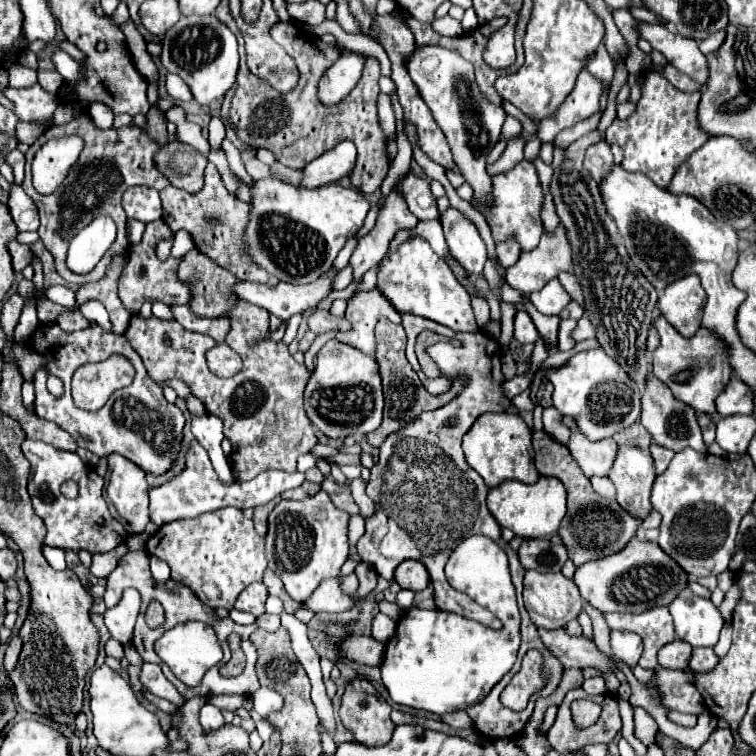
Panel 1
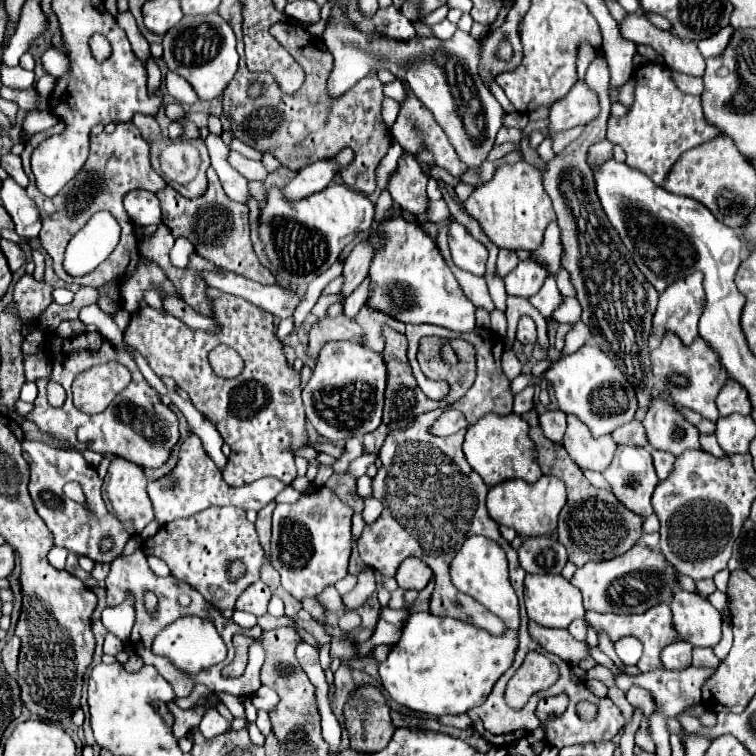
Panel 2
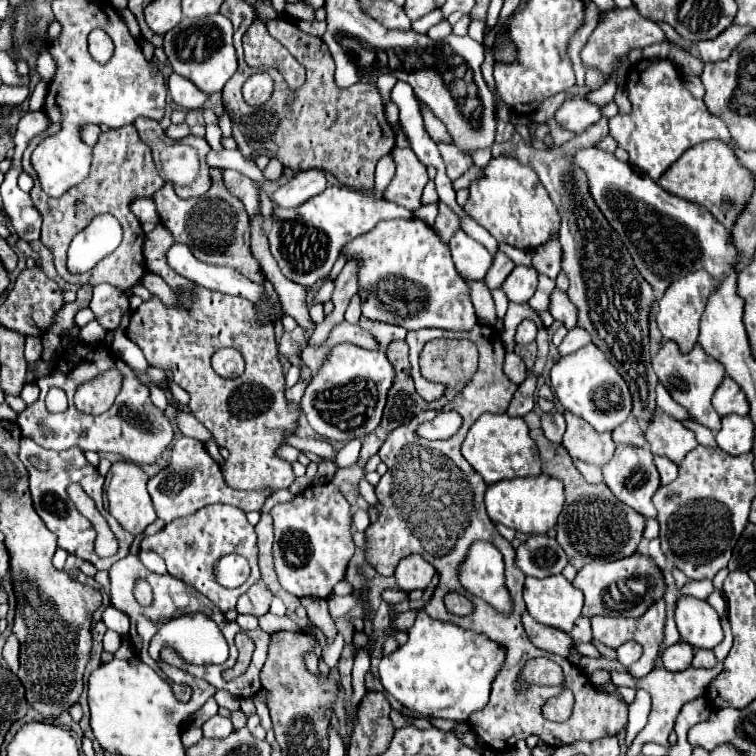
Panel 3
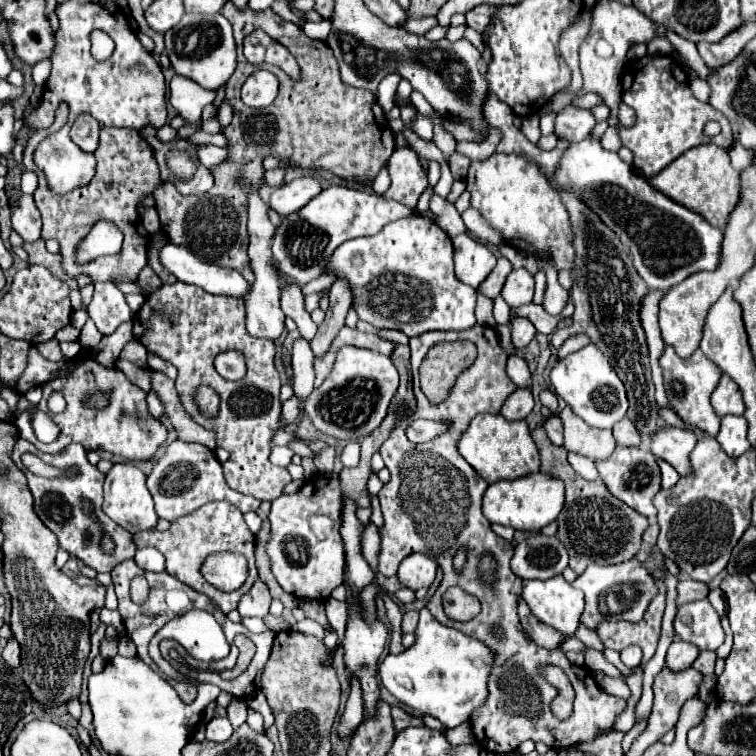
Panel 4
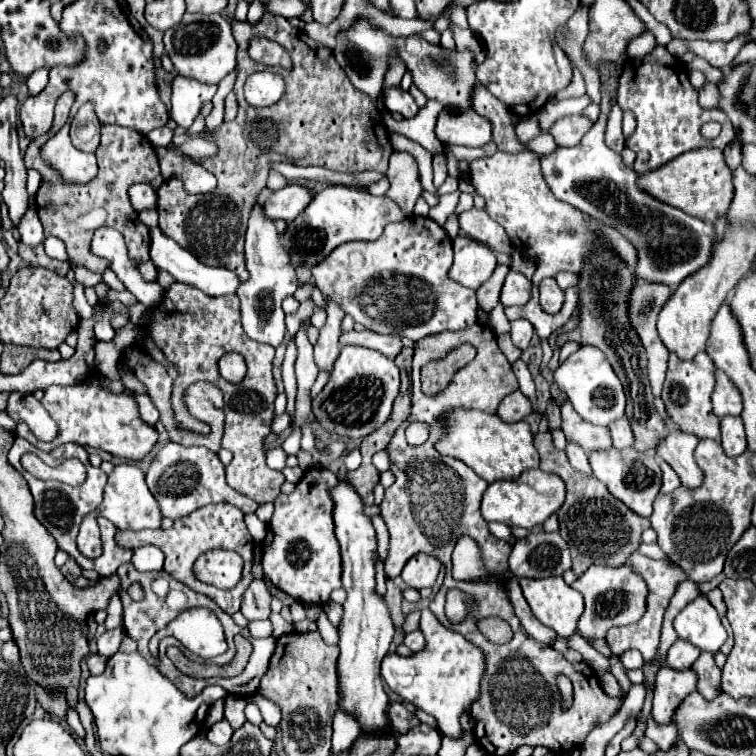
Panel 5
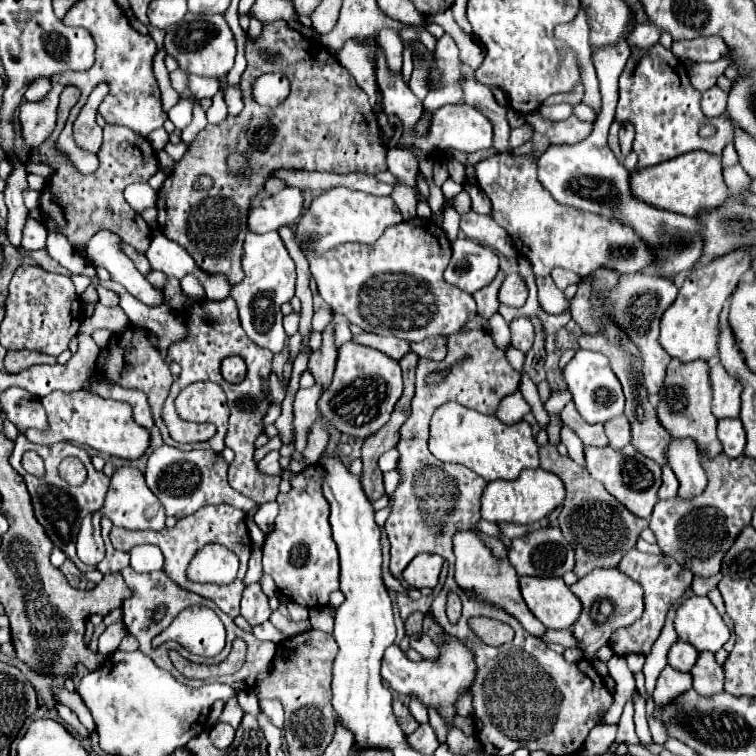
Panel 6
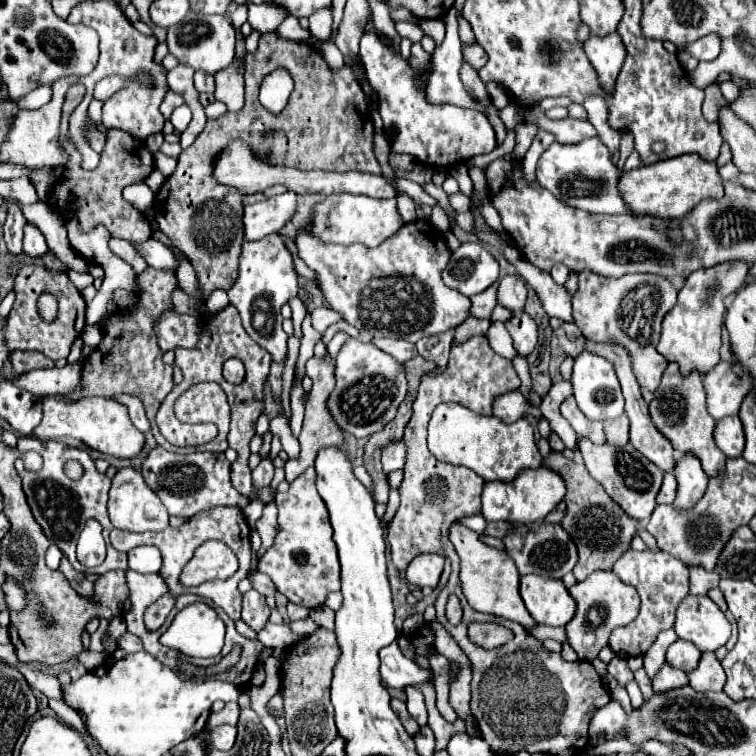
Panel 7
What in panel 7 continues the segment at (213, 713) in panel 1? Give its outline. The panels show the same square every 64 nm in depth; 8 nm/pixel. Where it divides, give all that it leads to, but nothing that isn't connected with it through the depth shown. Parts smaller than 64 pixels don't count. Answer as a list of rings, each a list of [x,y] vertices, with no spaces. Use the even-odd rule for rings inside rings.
[[[218,726],[210,732],[210,742],[218,750],[230,750],[236,740],[236,726]]]

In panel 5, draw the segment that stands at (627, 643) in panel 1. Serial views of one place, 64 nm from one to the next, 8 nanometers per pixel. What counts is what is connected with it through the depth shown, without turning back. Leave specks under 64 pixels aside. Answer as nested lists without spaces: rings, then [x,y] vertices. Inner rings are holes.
[[[636,650],[624,652],[624,654],[620,656],[620,662],[622,662],[626,668],[642,668],[642,664],[644,664],[640,652],[636,652]]]

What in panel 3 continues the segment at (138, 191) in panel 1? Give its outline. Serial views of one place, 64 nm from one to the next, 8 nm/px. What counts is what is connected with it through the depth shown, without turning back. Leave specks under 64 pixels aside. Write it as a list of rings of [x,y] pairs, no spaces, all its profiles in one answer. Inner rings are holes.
[[[136,198],[136,200],[132,200],[130,208],[132,208],[132,214],[140,220],[140,224],[144,224],[144,222],[158,224],[160,216],[156,216],[156,204],[152,198]]]

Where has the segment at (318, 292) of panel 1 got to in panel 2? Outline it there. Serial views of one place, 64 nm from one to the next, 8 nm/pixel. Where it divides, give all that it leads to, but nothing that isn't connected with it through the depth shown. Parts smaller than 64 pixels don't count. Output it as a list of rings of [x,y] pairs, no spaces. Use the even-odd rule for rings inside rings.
[[[202,272],[202,276],[206,278],[208,286],[218,288],[222,292],[240,296],[252,304],[256,304],[262,310],[268,310],[270,314],[274,314],[276,318],[290,318],[292,312],[298,308],[298,304],[302,302],[304,294],[290,288],[290,286],[264,286],[258,282],[252,282],[244,276],[238,276],[234,272]]]

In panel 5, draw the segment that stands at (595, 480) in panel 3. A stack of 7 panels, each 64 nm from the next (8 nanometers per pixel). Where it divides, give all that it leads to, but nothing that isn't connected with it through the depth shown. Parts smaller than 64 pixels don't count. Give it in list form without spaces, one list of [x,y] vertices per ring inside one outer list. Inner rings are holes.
[[[568,444],[568,446],[566,446],[566,454],[568,454],[568,460],[570,460],[572,468],[576,468],[578,472],[584,472],[584,474],[588,474],[588,476],[592,474],[590,464],[588,464],[588,456],[584,454],[584,450],[582,450],[580,446]]]

